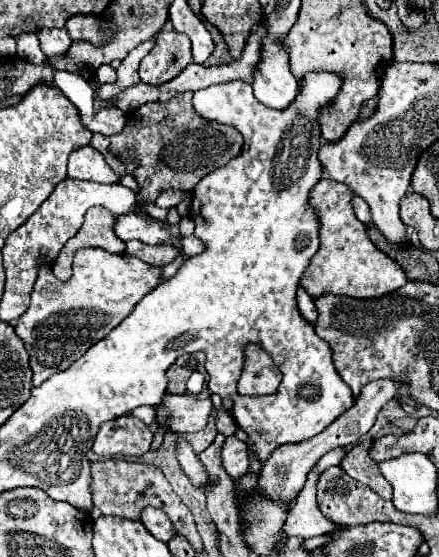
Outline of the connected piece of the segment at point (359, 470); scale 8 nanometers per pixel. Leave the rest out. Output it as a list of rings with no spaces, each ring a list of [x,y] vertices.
[[[359,442],[357,446],[353,446],[347,456],[341,462],[341,468],[353,478],[363,482],[365,486],[369,486],[371,490],[377,490],[377,494],[383,499],[392,499],[393,488],[389,482],[383,478],[383,474],[378,464],[369,458],[369,448],[371,442]]]

